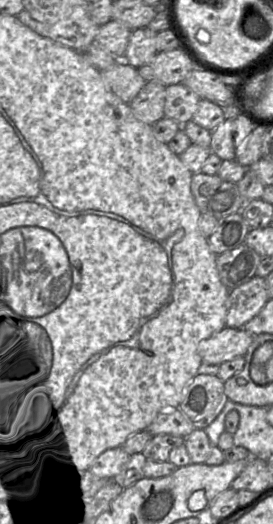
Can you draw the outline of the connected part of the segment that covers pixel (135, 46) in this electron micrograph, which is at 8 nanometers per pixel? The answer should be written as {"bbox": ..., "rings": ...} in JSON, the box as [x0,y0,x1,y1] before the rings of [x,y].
{"bbox":[122,27,158,68],"rings":[[[149,27],[132,30],[129,42],[122,60],[135,68],[148,63],[158,52],[156,48],[156,34]]]}

